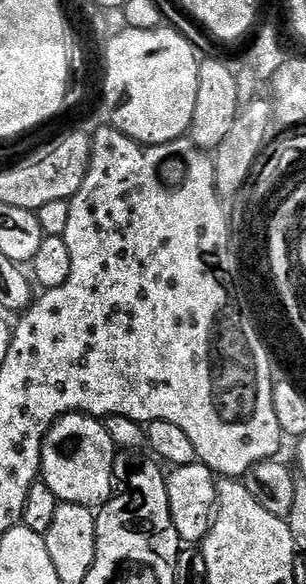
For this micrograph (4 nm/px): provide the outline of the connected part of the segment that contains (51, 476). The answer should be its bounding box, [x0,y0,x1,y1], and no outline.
[40,414,118,508]

